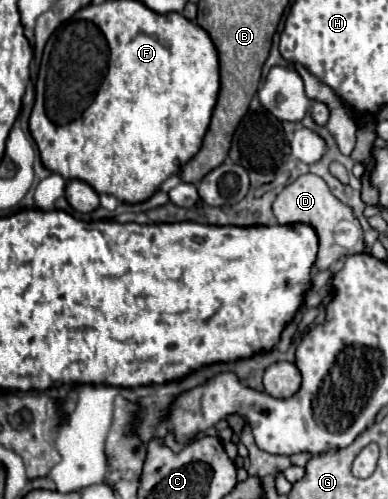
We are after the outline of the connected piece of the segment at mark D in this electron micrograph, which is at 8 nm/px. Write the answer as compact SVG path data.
M300 175L294 183L286 185L280 195L276 197L274 205L272 205L272 211L274 211L274 217L280 225L294 225L294 223L306 223L310 227L314 227L316 235L318 235L318 259L314 263L314 267L318 271L326 271L330 269L340 257L344 255L350 255L352 249L344 249L340 247L336 241L334 241L334 225L342 219L348 219L348 217L354 217L352 215L352 209L344 203L340 203L328 189L328 185L318 177L318 175Z

